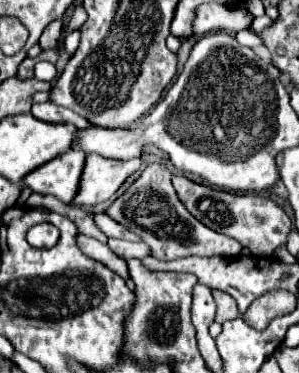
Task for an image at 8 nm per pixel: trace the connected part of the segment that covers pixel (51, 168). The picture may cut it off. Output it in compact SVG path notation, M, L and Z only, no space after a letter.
M71 148L65 152L65 156L57 156L57 160L49 160L49 164L37 168L37 172L29 172L29 176L21 180L21 188L31 188L31 192L43 196L51 194L69 204L77 194L83 162L85 154L77 148Z

